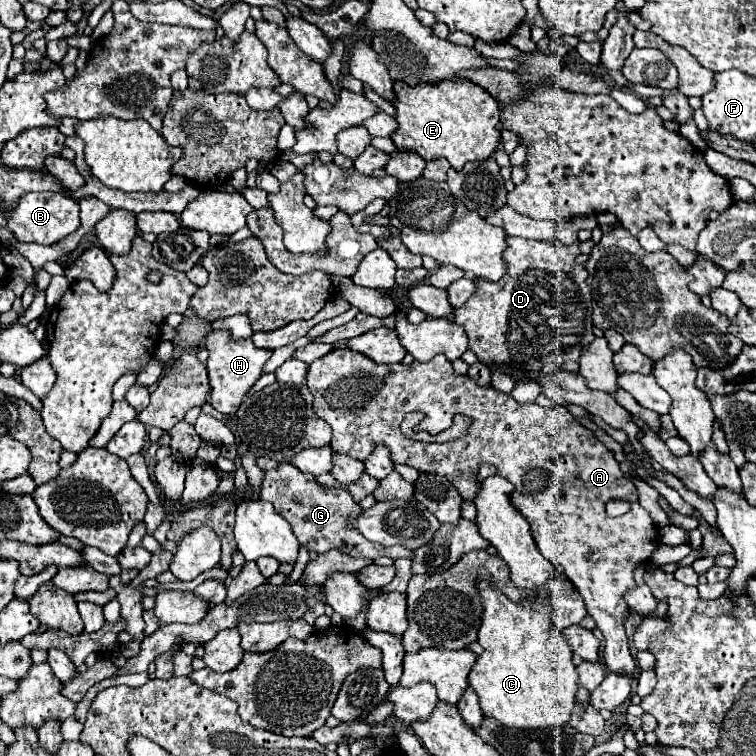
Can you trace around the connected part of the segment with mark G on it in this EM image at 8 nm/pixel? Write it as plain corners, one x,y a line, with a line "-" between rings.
280,464
278,468
264,472
260,500
270,502
276,508
276,512
290,522
296,538
310,552
322,554
322,552
336,548
340,552
350,552
350,556
362,556
362,558
370,558
370,560
380,558
380,556
388,556
392,560
398,560
398,558
412,560
414,558
414,550
410,550
410,548
404,548
404,546
386,548
382,544
374,544
374,542
366,540
362,534
354,532
354,528
346,528
346,524
350,524
350,520
362,508
354,500
350,500
350,494
346,490
334,488
334,490
326,492
324,488
318,488
314,476
306,476
304,472
298,472
292,464

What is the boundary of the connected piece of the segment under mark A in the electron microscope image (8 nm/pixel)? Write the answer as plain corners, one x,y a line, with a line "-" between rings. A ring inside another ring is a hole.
340,346
308,366
306,386
314,396
314,412
332,428
330,446
334,452
364,460
366,456
370,456
374,444
386,444
396,464
408,464
418,472
434,472
446,476
448,482
452,482
466,500
474,500
474,496
480,492
480,484
476,482
478,466
482,462
496,466
498,474
514,484
512,504
530,522
532,538
536,540
540,554
556,568
562,568
586,600
588,614
596,620
596,628
600,628
606,638
604,662
608,672
634,678
636,662
630,654
628,638
622,626
626,618
626,602
622,600
622,594
634,588
634,568
646,562
654,552
658,544
658,528
652,522
650,514
638,504
638,490
634,482
620,472
620,466
614,460
612,452
588,428
580,426
566,408
540,408
538,404
520,404
510,394
504,394
492,386
478,386
470,376
458,376
452,370
450,360
442,354
434,356
428,362
414,360
410,366
376,364
368,356
-
414,410
424,412
430,422
442,426
436,430
444,430
446,426
450,426
454,414
470,416
472,424
468,428
468,434
462,438
448,440
444,444
424,444
404,438
404,434
400,432
402,418
-
614,498
628,500
632,504
630,512
620,518
608,518
604,506

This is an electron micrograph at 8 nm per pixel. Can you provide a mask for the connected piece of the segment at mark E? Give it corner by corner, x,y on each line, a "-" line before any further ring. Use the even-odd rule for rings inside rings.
456,78
456,80
442,80
442,84
438,82
438,84
416,84
416,86
394,82
394,96
396,98
392,106
396,108
398,128
390,138
398,150
412,150
420,154
424,160
446,158
456,170
460,170
466,162
490,158
500,146
500,132
498,132
500,106
484,88
472,84
470,80

